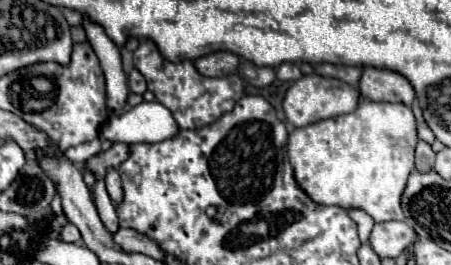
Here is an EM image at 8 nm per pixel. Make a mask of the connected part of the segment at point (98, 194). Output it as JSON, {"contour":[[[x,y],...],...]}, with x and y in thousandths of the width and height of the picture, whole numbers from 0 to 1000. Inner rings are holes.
{"contour":[[[220,679],[206,709],[206,732],[211,732],[211,770],[215,770],[215,800],[224,815],[224,838],[233,853],[264,853],[259,838],[259,808],[255,808],[255,785],[251,785],[251,762],[233,717],[233,687]]]}

